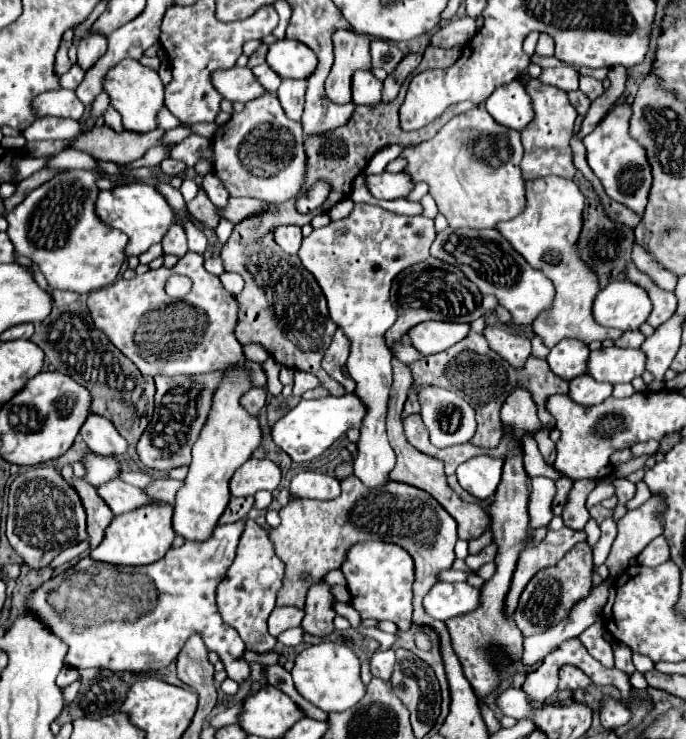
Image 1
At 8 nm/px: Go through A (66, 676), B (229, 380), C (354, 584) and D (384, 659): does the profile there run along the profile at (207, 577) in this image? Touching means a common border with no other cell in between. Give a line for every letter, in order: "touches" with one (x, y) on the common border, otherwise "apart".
A: touches (71, 666)
B: touches (202, 540)
C: apart
D: apart

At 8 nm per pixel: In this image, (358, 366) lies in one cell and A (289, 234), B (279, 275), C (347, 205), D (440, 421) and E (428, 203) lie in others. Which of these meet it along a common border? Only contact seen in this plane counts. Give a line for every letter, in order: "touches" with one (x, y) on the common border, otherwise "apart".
A: touches (300, 246)
B: touches (320, 289)
C: touches (346, 216)
D: apart
E: touches (427, 217)

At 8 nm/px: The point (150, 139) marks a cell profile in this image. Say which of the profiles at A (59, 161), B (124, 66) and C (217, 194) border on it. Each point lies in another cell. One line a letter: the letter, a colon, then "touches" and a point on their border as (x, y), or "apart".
A: touches (84, 151)
B: touches (137, 131)
C: apart

